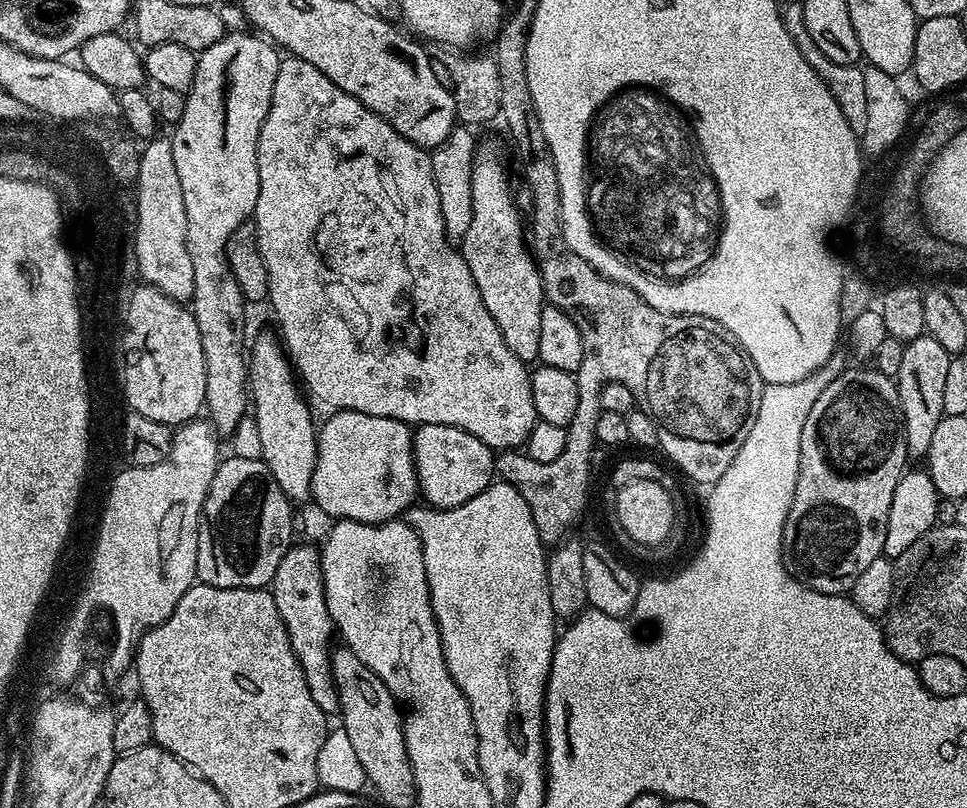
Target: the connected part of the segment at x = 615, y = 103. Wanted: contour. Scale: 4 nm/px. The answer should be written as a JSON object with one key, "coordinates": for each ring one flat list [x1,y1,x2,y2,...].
{"coordinates":[[624,80,624,84,616,84,592,112,588,112,588,124,584,124,583,150,586,152,586,162,590,166,590,174,584,174,584,210,590,210,594,218,600,220,600,230,598,230,598,242,602,242,605,251,618,254,630,266,645,272,650,278,665,280,667,284,672,284,676,280,683,280,686,276,691,276,704,265,716,251,716,241,718,239,718,213,720,207,720,190,716,186,716,179,708,168,708,163,704,157,704,151,700,148,700,143,696,137,696,132,692,129,692,121,666,94,662,94,659,86,649,85,647,82,637,82,636,80]]}

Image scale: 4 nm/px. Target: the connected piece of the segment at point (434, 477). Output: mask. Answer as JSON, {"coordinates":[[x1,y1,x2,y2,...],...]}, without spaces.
{"coordinates":[[421,424,412,434,412,457,416,463,416,477,420,483,419,495,425,500,425,505,433,509,453,508,462,506,462,502,470,502,494,480,494,452,487,448,474,434,466,434,466,430,441,424]]}

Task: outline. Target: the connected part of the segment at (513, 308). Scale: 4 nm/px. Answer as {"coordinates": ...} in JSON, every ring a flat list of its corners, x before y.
{"coordinates":[[481,143,477,147,472,163,472,189,474,218,458,251,466,266,470,266,478,294,482,294,486,310,490,310,494,322,498,322,498,330,502,330,506,346,510,346,510,350,514,350,516,357,522,361,539,361,538,326,542,323,542,310,546,303,544,283,540,277,540,265,530,251,526,224,520,221,520,212,512,197,512,184,508,181,508,168,498,145]]}

